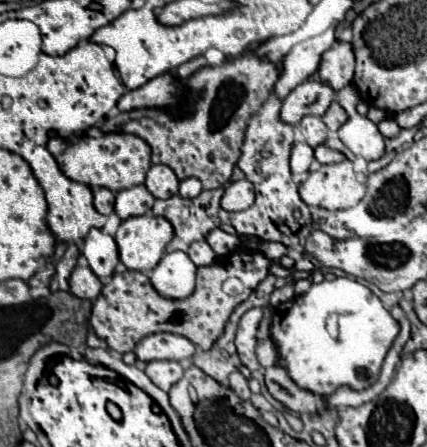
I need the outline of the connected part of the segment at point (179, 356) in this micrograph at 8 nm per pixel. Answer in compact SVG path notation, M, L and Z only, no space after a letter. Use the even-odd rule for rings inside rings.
M158 332L158 334L146 336L134 348L134 352L144 362L152 362L152 360L184 360L184 358L194 356L196 346L184 336Z

